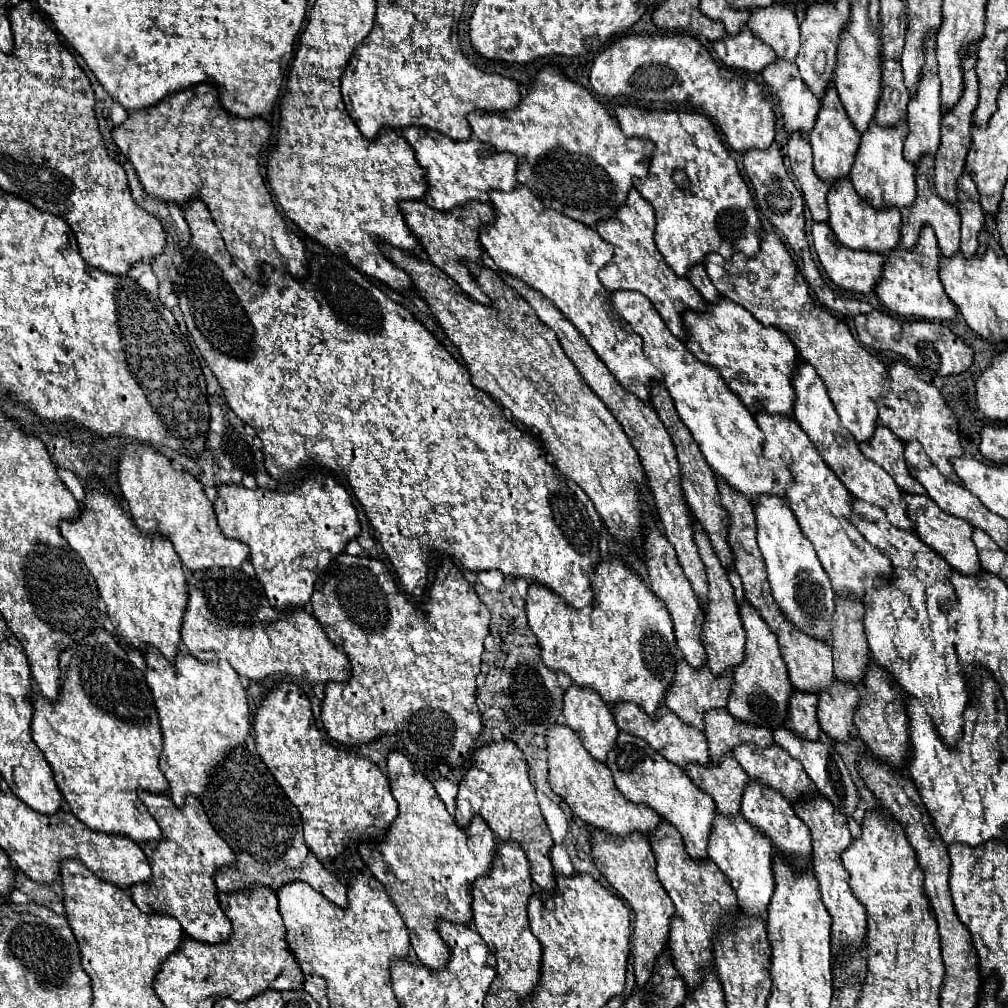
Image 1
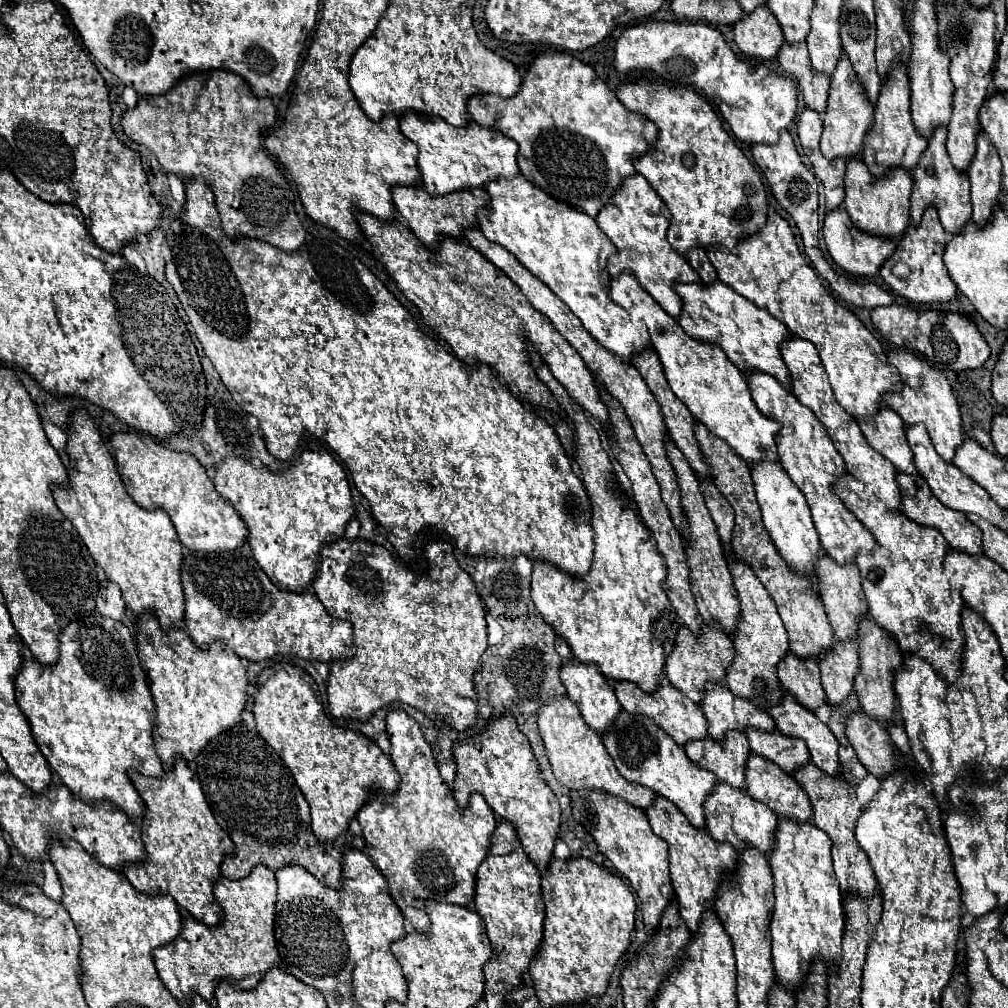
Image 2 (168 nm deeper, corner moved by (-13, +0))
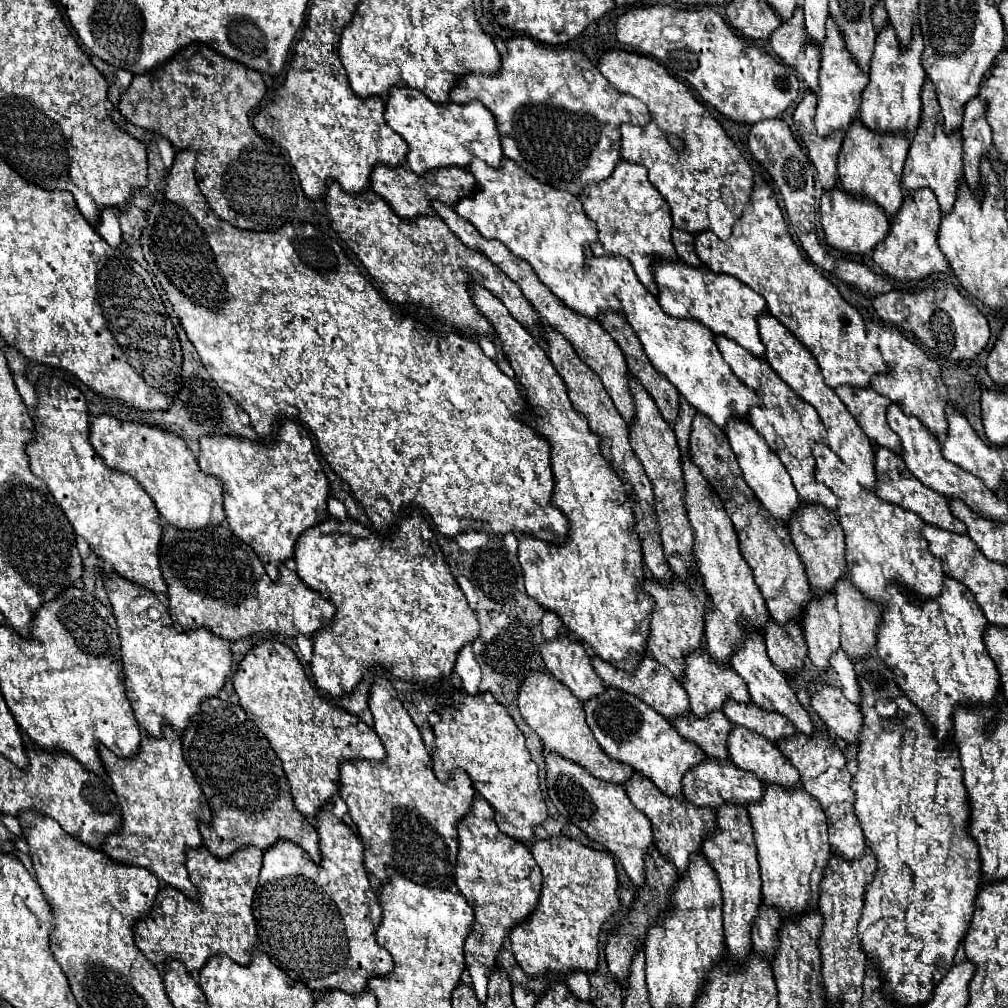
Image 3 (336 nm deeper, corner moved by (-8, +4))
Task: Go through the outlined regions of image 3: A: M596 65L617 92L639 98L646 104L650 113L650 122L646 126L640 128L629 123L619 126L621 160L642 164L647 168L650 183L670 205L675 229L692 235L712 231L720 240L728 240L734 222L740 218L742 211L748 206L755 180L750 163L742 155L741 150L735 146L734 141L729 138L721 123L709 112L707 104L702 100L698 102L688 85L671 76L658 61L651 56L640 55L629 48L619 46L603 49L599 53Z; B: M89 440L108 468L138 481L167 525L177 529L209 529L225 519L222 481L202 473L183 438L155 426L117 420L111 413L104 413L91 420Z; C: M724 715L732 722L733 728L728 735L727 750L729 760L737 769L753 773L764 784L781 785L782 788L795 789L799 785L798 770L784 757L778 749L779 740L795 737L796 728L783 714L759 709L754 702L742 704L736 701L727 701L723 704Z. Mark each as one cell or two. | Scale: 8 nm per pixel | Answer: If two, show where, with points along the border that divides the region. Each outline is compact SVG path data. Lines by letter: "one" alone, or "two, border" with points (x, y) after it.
A: one
B: one
C: two, border (733, 725), (743, 725), (777, 744)

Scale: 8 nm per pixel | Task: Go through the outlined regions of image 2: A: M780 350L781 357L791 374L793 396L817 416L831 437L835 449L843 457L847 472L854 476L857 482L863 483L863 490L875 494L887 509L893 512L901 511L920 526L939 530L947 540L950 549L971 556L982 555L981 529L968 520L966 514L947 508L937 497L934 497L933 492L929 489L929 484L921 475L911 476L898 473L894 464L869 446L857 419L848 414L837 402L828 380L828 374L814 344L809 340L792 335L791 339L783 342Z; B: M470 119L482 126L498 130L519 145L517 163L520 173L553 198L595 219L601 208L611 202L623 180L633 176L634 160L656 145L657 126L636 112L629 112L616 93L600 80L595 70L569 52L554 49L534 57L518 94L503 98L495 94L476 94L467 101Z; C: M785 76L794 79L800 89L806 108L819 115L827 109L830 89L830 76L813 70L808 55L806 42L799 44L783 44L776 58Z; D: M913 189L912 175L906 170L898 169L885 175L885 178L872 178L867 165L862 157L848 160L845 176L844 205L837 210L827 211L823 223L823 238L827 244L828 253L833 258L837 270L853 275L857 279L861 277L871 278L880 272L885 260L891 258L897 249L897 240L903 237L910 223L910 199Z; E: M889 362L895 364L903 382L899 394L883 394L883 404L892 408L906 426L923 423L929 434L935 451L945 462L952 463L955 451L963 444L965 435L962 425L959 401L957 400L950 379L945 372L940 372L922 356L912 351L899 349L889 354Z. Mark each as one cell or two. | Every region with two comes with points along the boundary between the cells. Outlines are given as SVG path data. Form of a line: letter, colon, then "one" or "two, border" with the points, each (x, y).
A: two, border (898, 473), (896, 481), (900, 487), (900, 510)
B: one
C: one
D: two, border (843, 206), (849, 220), (862, 231), (896, 240)
E: one

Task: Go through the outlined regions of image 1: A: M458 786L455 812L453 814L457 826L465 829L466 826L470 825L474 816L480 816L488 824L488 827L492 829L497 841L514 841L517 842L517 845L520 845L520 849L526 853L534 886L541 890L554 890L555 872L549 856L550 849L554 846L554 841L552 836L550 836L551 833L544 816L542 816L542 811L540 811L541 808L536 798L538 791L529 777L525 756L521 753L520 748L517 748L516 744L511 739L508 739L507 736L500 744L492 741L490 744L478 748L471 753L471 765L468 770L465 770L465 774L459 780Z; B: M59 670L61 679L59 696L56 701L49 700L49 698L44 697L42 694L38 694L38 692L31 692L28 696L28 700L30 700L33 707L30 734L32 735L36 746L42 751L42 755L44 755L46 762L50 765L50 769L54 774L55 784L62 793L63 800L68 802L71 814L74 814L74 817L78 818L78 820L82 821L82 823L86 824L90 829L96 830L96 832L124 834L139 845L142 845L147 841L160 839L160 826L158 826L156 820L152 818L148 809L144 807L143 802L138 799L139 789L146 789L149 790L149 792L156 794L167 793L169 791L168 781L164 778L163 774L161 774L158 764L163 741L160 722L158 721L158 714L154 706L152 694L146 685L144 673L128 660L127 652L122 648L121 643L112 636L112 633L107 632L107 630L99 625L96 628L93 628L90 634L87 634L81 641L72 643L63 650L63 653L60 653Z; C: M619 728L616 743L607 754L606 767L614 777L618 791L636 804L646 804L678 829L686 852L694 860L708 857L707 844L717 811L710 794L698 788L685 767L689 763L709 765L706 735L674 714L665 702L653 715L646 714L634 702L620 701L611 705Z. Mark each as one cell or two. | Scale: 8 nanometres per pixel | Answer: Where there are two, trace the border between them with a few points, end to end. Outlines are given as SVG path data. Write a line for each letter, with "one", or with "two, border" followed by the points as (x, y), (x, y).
A: one
B: one
C: two, border (619, 730), (626, 730), (643, 737), (651, 747), (684, 769)

